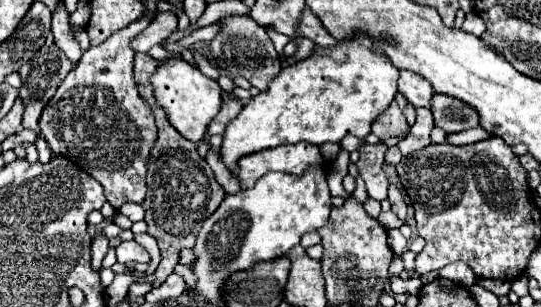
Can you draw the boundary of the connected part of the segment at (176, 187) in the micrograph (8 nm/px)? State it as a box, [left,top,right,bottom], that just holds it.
[135,52,225,286]

